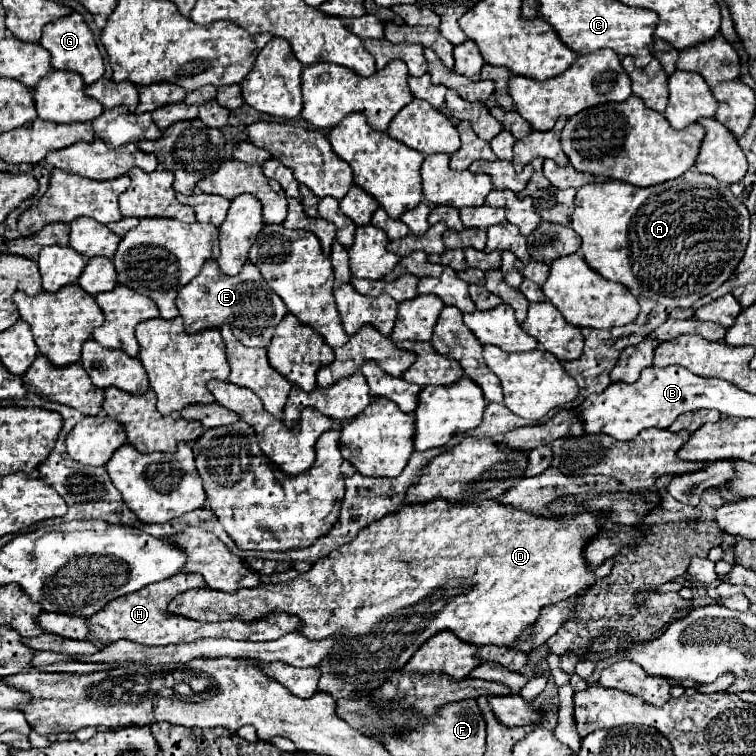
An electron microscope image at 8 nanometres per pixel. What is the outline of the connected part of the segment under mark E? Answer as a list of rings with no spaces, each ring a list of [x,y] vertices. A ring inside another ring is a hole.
[[[217,262],[203,264],[201,272],[187,286],[183,286],[183,290],[179,290],[175,304],[187,334],[197,334],[207,328],[221,328],[223,324],[229,324],[235,338],[251,348],[267,348],[275,334],[275,326],[287,314],[283,300],[267,286],[259,268],[251,262],[243,266],[241,274],[237,276],[223,274]]]

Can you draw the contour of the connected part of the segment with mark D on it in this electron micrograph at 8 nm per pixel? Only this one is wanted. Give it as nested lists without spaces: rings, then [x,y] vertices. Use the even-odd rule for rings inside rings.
[[[435,500],[435,502],[429,502],[429,504],[403,506],[397,514],[389,514],[387,518],[381,518],[379,522],[373,522],[371,526],[363,528],[351,544],[341,546],[331,556],[313,564],[309,572],[299,574],[291,582],[279,582],[279,584],[261,582],[255,588],[243,588],[243,590],[237,590],[233,594],[211,590],[211,588],[187,590],[183,594],[177,594],[177,598],[169,604],[169,614],[177,614],[177,616],[197,620],[197,622],[221,622],[221,620],[233,620],[233,618],[243,620],[243,622],[255,622],[255,620],[261,620],[269,614],[285,612],[285,614],[291,614],[291,616],[295,614],[301,620],[299,632],[309,640],[323,640],[323,638],[329,638],[333,634],[341,634],[343,638],[329,650],[327,656],[323,656],[323,660],[319,664],[321,678],[319,678],[317,692],[327,692],[335,700],[349,698],[349,696],[355,696],[357,692],[371,692],[371,690],[381,688],[383,682],[387,682],[393,672],[401,670],[409,662],[409,658],[419,650],[419,646],[423,646],[431,636],[435,636],[439,632],[445,632],[445,630],[453,632],[459,640],[463,640],[467,644],[473,644],[473,646],[485,646],[485,644],[511,646],[511,642],[515,642],[515,638],[519,638],[519,634],[525,628],[535,624],[535,620],[541,616],[541,610],[545,606],[551,606],[551,604],[557,604],[561,600],[573,598],[573,596],[587,590],[591,584],[595,584],[597,580],[601,580],[609,574],[609,570],[611,570],[609,562],[603,562],[601,568],[589,568],[583,562],[583,546],[589,542],[589,538],[595,536],[595,532],[599,532],[601,520],[605,520],[605,518],[607,518],[605,514],[595,514],[595,512],[587,512],[587,510],[581,512],[581,514],[571,514],[571,516],[539,518],[539,516],[533,516],[533,514],[517,510],[517,508],[503,506],[497,500],[483,500],[481,504],[451,504],[451,502],[445,502],[445,500]]]

